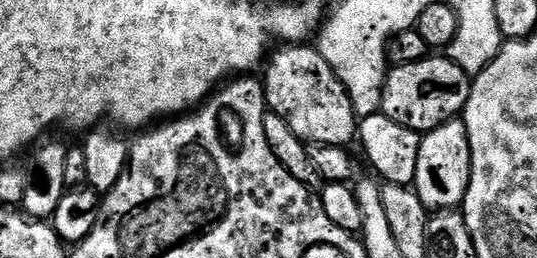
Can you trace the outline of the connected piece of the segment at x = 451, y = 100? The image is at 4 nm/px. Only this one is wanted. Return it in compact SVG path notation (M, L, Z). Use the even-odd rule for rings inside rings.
M430 56L415 64L392 67L383 79L380 113L395 120L395 124L403 124L418 132L434 130L443 124L454 121L458 116L464 115L465 105L469 99L470 75L466 74L463 68L459 68L459 64L452 57L441 57L445 56Z

